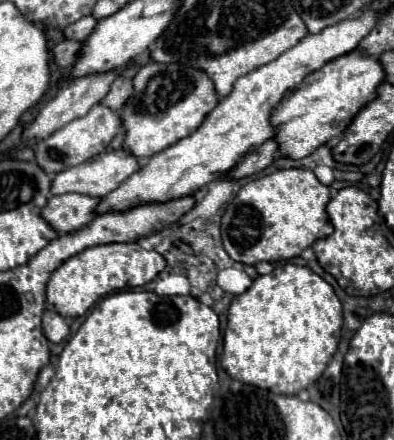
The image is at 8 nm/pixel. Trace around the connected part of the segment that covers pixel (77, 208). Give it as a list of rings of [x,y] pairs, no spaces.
[[[64,193],[50,197],[46,207],[40,211],[42,219],[60,235],[70,235],[86,227],[94,219],[94,207],[100,199],[80,195],[80,193]]]

